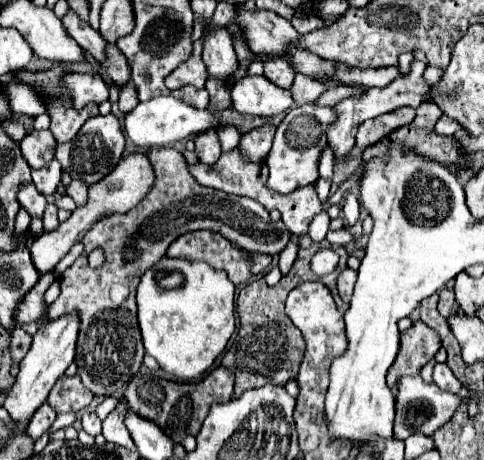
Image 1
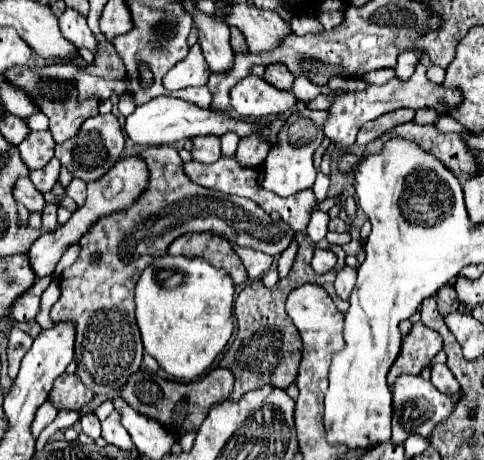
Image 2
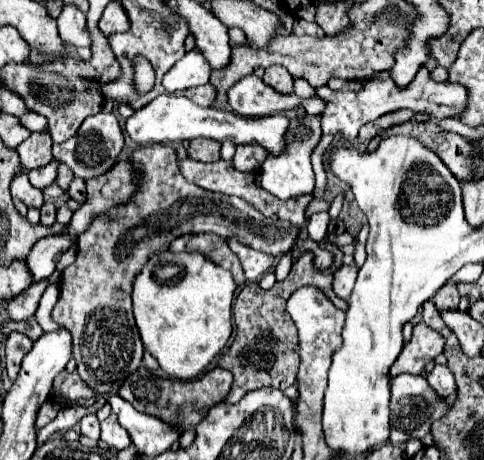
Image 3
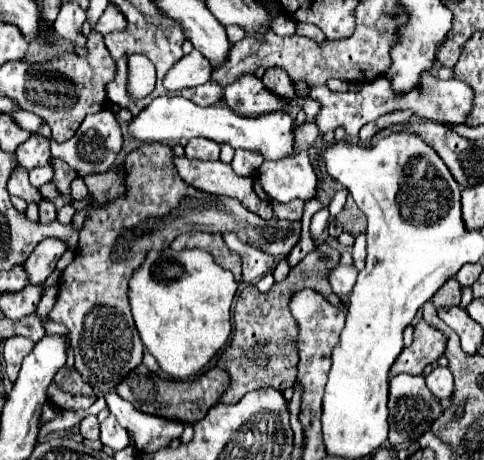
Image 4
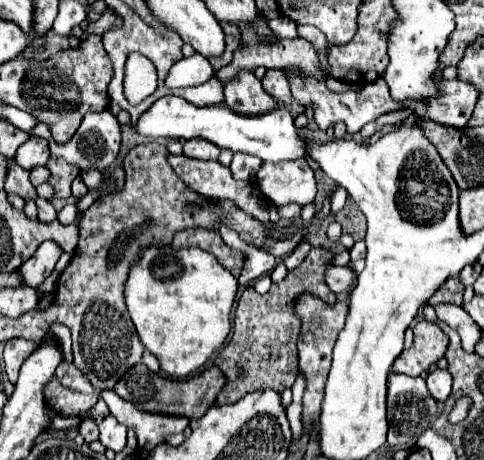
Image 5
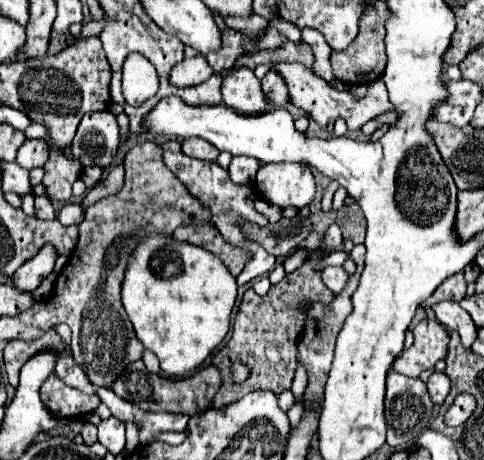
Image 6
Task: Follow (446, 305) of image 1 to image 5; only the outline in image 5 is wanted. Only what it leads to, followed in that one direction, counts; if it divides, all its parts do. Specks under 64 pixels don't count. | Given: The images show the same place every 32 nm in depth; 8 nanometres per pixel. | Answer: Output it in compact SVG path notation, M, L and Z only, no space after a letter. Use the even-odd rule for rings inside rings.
M458 278L446 280L436 290L436 294L428 300L428 304L432 304L432 306L438 306L438 304L462 304L462 292L464 292L464 286L462 286L462 282Z

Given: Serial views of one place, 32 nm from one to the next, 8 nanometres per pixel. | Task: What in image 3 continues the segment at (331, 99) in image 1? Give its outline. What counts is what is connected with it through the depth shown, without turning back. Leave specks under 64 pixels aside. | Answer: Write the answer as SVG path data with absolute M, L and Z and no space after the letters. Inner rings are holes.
M250 74L238 80L228 90L228 104L238 116L246 118L260 118L260 116L272 116L276 112L288 112L294 106L302 106L308 114L319 114L326 107L326 103L320 97L309 99L298 98L296 94L280 94L272 88L268 88L262 78Z

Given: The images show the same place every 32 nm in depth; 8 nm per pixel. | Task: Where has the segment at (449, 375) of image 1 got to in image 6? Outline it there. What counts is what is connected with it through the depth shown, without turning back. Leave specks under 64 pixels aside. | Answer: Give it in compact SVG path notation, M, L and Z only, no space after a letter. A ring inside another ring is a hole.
M432 372L428 382L428 394L432 398L434 404L442 404L450 392L450 380L448 380L448 374L446 372Z

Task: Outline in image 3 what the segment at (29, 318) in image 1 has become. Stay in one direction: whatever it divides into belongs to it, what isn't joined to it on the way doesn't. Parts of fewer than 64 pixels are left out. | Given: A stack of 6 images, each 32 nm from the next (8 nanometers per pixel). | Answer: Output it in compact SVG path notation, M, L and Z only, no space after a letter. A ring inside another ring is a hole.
M48 280L34 282L22 294L18 294L8 304L4 304L4 310L10 314L12 320L28 320L28 318L32 318L36 314L36 310L38 310L38 302L40 302L40 296L46 290L46 286L48 286Z

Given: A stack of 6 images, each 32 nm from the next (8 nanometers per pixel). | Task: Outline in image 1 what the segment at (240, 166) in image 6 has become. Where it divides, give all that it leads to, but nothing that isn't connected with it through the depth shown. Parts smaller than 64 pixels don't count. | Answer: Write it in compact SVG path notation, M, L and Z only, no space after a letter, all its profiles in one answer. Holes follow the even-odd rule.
M266 122L258 128L252 128L248 130L242 140L240 140L240 150L244 152L246 158L250 160L262 160L266 158L266 154L270 152L272 148L272 138L274 138L274 124Z

